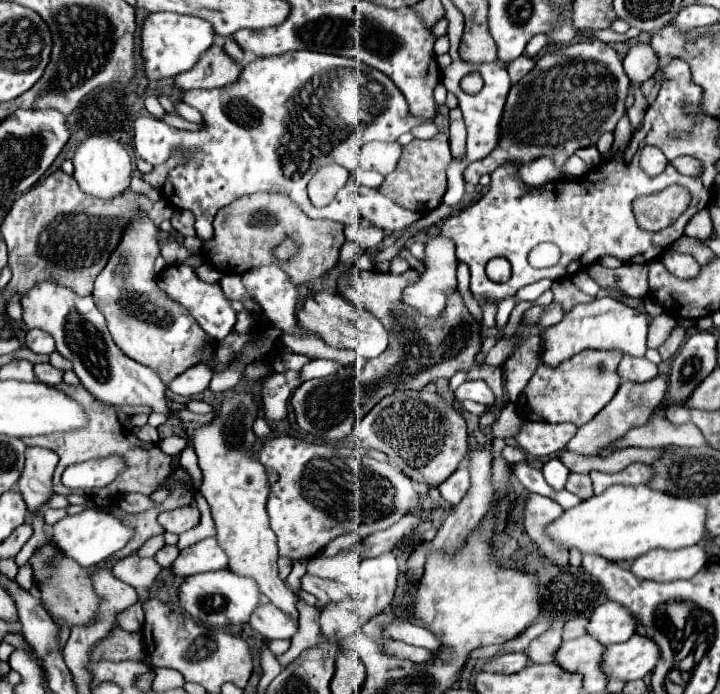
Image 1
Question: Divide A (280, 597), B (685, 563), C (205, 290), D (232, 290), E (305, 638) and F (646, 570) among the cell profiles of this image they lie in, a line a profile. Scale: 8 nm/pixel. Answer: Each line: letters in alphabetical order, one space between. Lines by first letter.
A
B F
C
D
E

